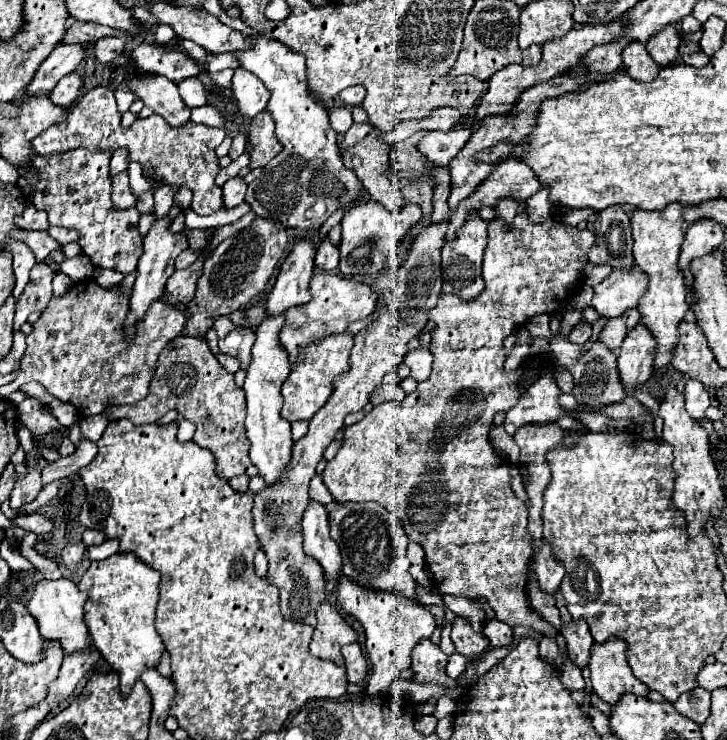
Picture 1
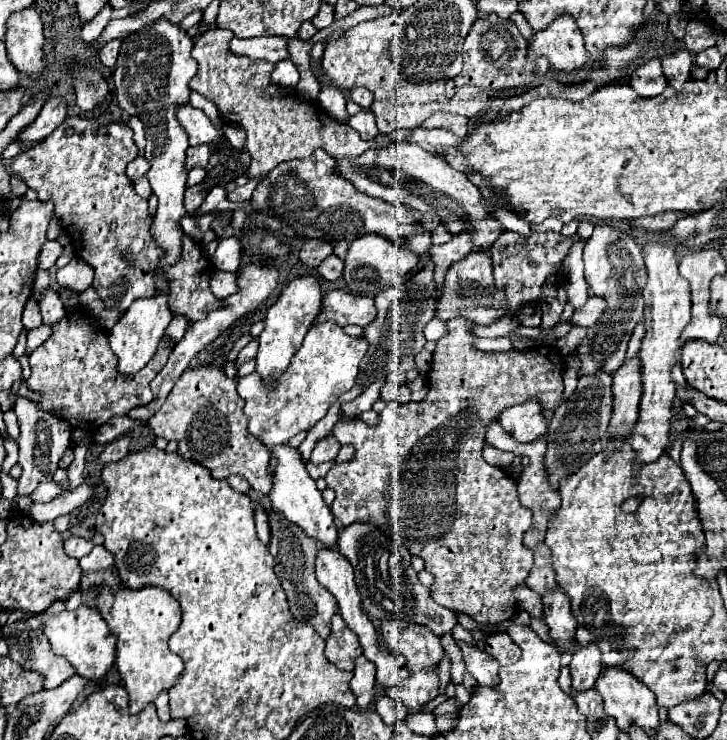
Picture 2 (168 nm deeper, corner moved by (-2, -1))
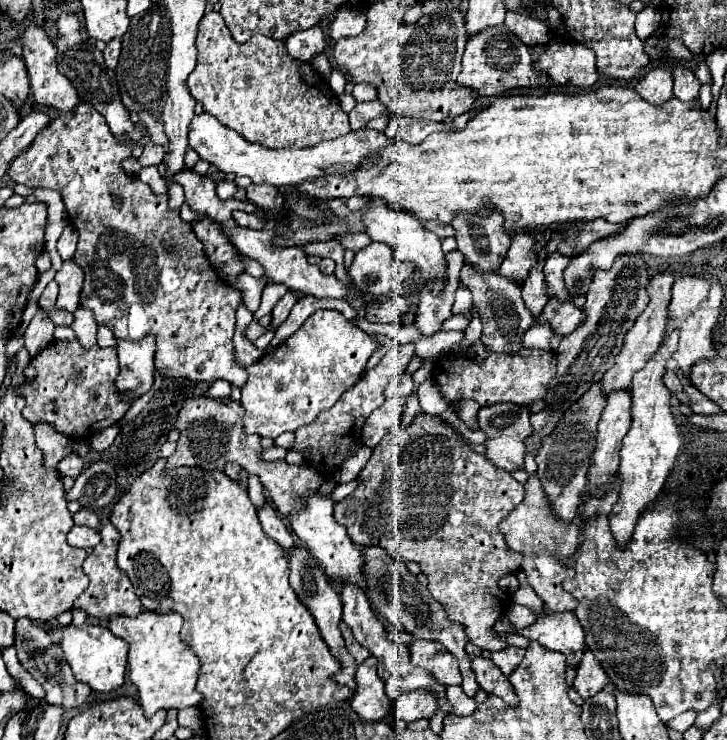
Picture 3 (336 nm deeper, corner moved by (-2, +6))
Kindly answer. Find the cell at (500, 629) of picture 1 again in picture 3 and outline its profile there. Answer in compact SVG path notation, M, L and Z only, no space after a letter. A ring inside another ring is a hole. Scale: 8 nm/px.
M510 646L510 648L504 648L504 650L498 650L498 652L492 652L492 662L506 674L510 676L514 672L514 668L518 668L518 664L522 662L522 656L526 654L524 648L516 648L516 646Z

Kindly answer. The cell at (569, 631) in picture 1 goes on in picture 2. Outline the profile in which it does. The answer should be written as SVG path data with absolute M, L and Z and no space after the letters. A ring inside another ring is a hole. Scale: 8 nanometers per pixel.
M586 645L578 649L572 657L570 663L570 673L572 673L572 687L576 691L586 691L592 689L598 675L602 673L602 663L600 663L600 651L594 645Z

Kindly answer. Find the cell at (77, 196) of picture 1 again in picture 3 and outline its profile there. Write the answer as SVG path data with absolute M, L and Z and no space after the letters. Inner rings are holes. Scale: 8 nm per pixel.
M80 104L68 114L52 118L34 142L12 160L8 174L16 184L50 188L62 196L70 222L80 234L72 258L84 270L80 306L94 312L98 326L108 326L118 340L136 341L147 335L156 336L154 362L162 376L208 384L226 380L230 386L242 388L248 372L244 366L236 364L232 344L236 308L242 296L210 268L202 242L194 236L192 226L180 218L180 210L168 208L168 196L154 194L150 186L122 170L120 162L130 156L132 148L112 136L100 112L88 104Z

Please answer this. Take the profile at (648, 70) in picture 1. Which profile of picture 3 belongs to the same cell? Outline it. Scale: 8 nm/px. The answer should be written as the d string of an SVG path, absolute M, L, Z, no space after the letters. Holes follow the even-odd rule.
M656 66L656 68L648 70L646 76L642 76L634 84L634 88L646 102L660 106L674 96L672 94L672 72L668 68Z

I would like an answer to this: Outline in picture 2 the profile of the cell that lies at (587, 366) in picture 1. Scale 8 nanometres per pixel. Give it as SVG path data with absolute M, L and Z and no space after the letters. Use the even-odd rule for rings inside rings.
M600 371L598 375L582 375L578 377L578 387L572 397L566 399L556 411L554 419L550 421L546 441L546 469L550 473L550 483L558 487L558 481L566 477L570 471L582 467L592 455L606 447L608 441L608 425L612 415L612 375Z

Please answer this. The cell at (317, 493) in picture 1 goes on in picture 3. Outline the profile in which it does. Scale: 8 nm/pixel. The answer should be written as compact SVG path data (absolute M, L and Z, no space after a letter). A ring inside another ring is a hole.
M354 480L350 483L337 484L336 488L332 492L332 499L335 502L339 502L346 498L346 496L352 494L352 492L358 486L358 480Z

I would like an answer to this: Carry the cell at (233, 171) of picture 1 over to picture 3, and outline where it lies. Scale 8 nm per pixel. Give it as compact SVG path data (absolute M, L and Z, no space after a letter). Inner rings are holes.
M362 232L362 234L346 234L346 236L342 236L338 242L340 242L344 248L352 250L352 252L362 250L366 244L372 244L370 238L368 238L364 232Z

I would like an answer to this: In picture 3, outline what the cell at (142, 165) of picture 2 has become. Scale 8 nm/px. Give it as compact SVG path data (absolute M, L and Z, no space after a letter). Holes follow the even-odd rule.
M146 140L144 152L142 152L142 156L140 156L138 162L140 162L142 166L156 166L156 164L160 164L160 162L164 160L164 156L166 156L166 152L164 152L162 146L154 144L152 140Z

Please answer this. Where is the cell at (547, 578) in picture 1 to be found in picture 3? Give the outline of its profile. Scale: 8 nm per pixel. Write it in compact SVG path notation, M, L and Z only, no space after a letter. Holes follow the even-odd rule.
M572 612L546 614L530 628L516 630L516 634L526 636L528 640L538 640L544 648L564 654L566 664L572 668L578 668L586 650L584 630Z

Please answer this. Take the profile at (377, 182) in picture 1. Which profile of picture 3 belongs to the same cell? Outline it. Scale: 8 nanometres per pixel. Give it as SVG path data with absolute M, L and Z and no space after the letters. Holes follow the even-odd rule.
M212 10L212 12L208 12L208 14L204 14L204 18L200 20L200 30L198 30L198 38L196 38L196 46L198 46L198 62L196 62L196 68L194 68L194 72L190 74L190 78L188 78L188 88L190 88L190 94L194 96L194 100L196 102L200 102L202 106L204 106L204 110L208 112L208 114L212 114L214 118L218 118L218 122L220 124L224 124L226 128L234 128L244 140L248 140L248 142L258 142L258 144L264 144L264 146L268 146L268 148L288 148L288 146L298 146L298 148L306 148L306 146L314 146L314 144L318 144L318 142L322 142L322 140L334 140L334 138L338 138L338 136L344 136L344 134L348 134L350 132L350 124L348 124L348 114L342 110L342 106L340 106L340 100L338 100L338 96L330 90L330 86L328 86L328 80L324 80L308 62L306 64L302 64L300 60L294 60L294 58L290 58L290 54L286 52L286 46L282 44L282 42L278 42L278 40L274 40L274 38L268 38L268 36L264 36L264 34L254 34L246 44L238 44L234 38L232 38L232 34L230 34L230 30L228 30L228 26L224 24L224 18L222 18L222 14L220 12L216 12L216 10Z

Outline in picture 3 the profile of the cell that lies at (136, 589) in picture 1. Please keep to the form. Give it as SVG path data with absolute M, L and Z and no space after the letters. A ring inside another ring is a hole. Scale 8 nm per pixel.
M142 612L136 618L114 616L108 622L108 628L128 644L128 678L138 688L140 706L146 718L154 716L158 710L182 710L190 706L202 706L204 696L196 692L200 660L194 650L180 638L180 614L172 612L162 616L156 612Z

